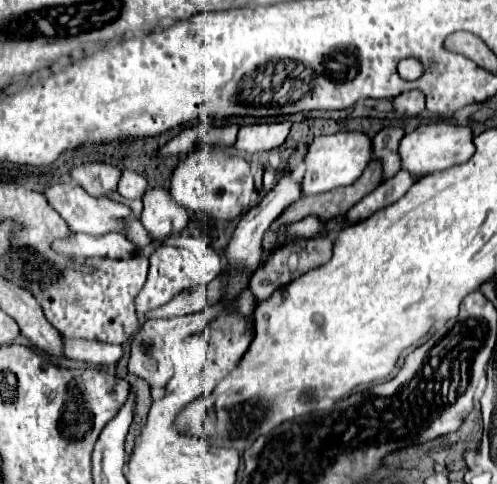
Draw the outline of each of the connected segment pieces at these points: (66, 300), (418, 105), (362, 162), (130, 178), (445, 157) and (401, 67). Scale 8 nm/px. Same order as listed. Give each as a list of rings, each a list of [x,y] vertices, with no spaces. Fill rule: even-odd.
[[[142,252],[128,260],[106,260],[106,258],[86,258],[88,266],[94,268],[92,274],[78,274],[68,270],[50,288],[42,290],[42,308],[46,320],[70,340],[96,340],[108,344],[126,344],[140,330],[140,318],[136,312],[136,296],[146,284],[148,258]]]
[[[408,92],[392,98],[392,106],[396,112],[406,116],[418,116],[424,112],[424,96],[422,92]]]
[[[338,132],[332,136],[316,138],[310,144],[308,154],[304,158],[306,174],[300,184],[302,196],[316,196],[316,194],[324,194],[334,188],[354,184],[364,172],[364,168],[368,166],[370,154],[372,154],[372,142],[362,132]]]
[[[124,170],[122,172],[122,178],[120,178],[120,188],[118,188],[118,194],[128,198],[128,200],[142,200],[144,194],[148,190],[148,182],[146,178],[142,178],[140,174],[136,172],[130,172],[130,170]]]
[[[434,122],[434,124],[420,124],[414,132],[406,134],[400,142],[398,154],[400,154],[400,168],[410,172],[412,176],[422,178],[424,174],[442,172],[446,168],[452,168],[456,164],[464,164],[470,160],[474,152],[472,144],[472,130],[468,126],[454,126],[448,122]]]
[[[406,58],[398,63],[397,70],[401,78],[413,81],[422,76],[425,68],[418,60],[414,58]]]

